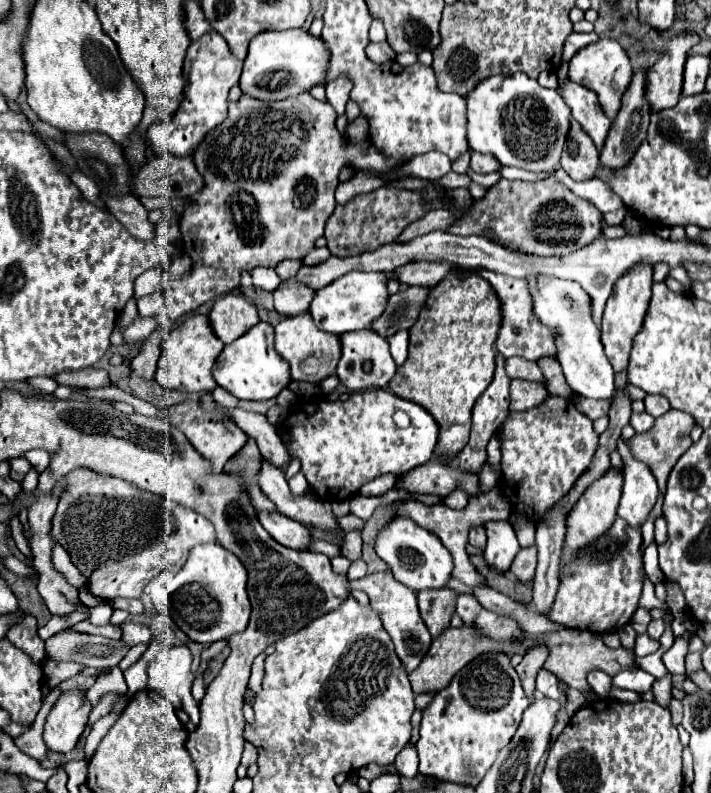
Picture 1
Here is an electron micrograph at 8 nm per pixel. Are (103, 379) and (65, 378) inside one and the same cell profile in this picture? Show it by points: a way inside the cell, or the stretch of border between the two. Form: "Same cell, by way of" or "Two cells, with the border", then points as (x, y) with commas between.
Same cell, by way of (84, 379)

